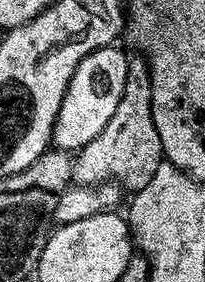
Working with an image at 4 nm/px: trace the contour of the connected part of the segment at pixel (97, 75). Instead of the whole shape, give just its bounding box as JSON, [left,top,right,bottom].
[53,45,130,153]

